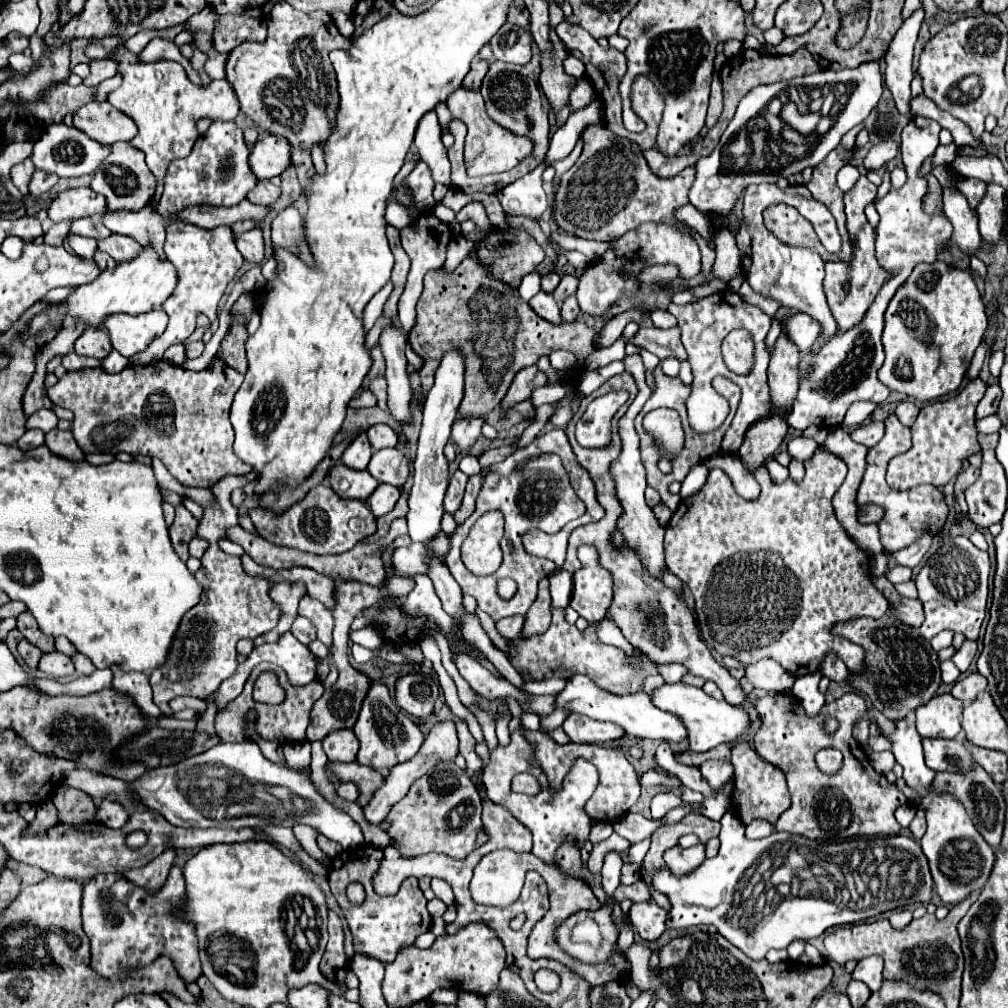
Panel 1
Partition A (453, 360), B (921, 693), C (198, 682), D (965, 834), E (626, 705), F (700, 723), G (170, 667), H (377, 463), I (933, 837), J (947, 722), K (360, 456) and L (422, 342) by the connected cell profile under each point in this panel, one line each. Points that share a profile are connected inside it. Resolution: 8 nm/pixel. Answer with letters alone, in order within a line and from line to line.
A
B
C G
D I
E
F
H
J
K
L

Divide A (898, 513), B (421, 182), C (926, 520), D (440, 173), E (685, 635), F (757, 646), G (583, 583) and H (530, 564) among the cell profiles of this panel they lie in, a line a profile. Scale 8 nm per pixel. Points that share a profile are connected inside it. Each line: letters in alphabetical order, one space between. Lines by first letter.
A C
B
D
E
F
G
H

